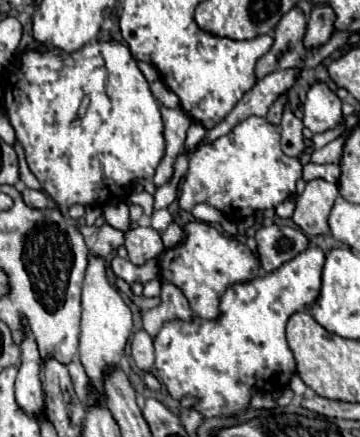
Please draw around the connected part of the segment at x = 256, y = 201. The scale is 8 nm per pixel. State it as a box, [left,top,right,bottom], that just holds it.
[179,116,303,220]

